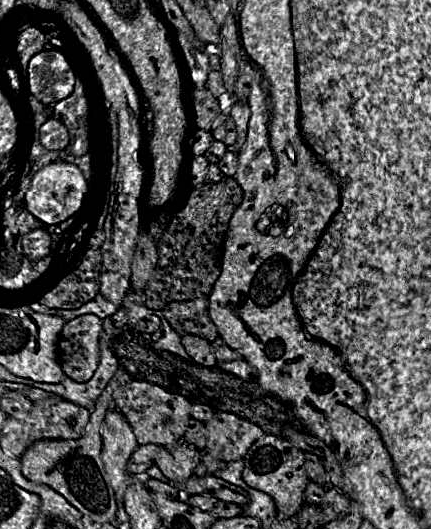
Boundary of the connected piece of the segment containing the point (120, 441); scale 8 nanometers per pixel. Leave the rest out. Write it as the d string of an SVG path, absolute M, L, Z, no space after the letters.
M115 408L107 411L102 424L101 459L115 493L116 502L124 497L129 484L126 464L139 446L124 416Z

